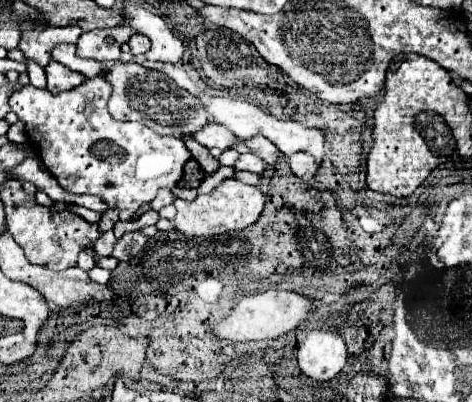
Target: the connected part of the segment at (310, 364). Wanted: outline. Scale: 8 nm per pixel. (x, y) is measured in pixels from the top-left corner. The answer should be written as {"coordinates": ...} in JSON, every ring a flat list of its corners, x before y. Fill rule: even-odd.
{"coordinates":[[309,330,297,346,299,368,313,380,331,380,347,364,347,348,335,330]]}

